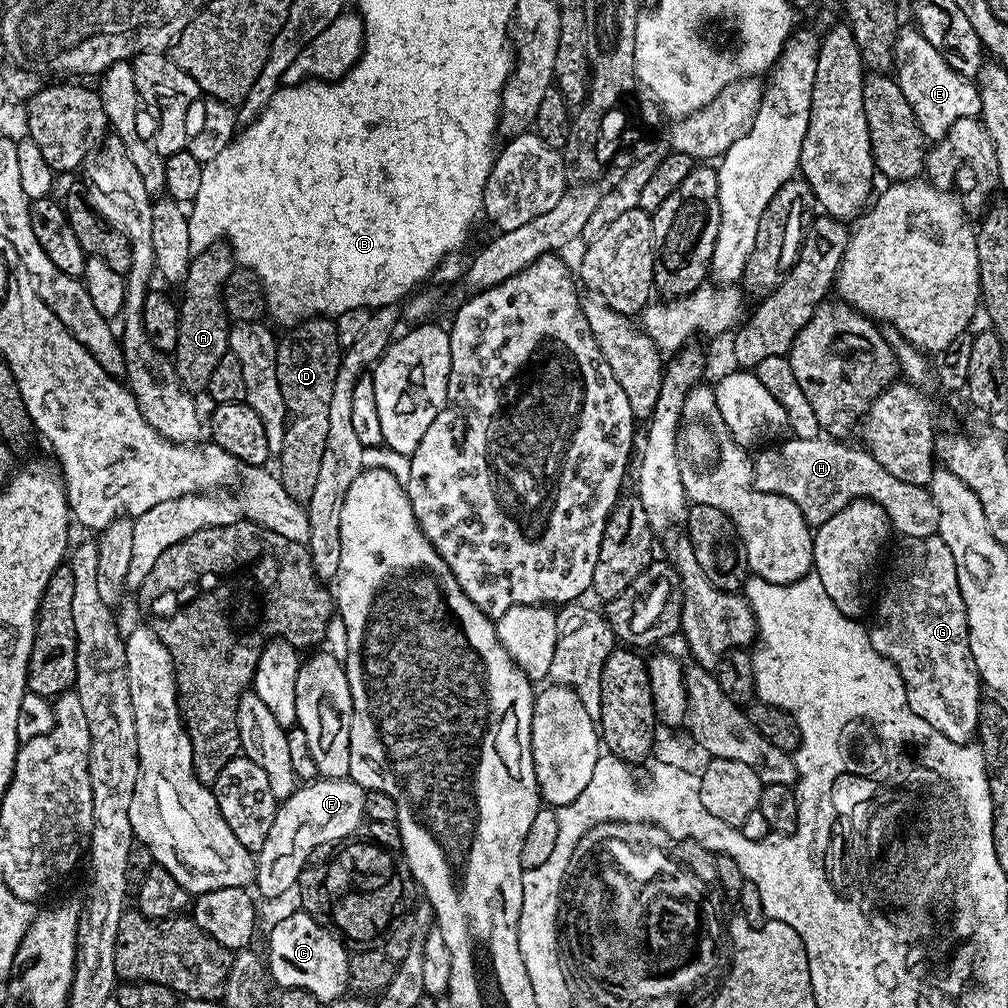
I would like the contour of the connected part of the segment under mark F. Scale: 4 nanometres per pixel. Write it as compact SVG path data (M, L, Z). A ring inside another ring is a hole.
M318 778L299 785L290 798L281 801L274 823L266 834L262 850L256 854L255 887L260 896L270 898L296 885L297 878L307 867L308 855L319 844L338 844L352 835L365 821L367 791L350 778L343 780Z

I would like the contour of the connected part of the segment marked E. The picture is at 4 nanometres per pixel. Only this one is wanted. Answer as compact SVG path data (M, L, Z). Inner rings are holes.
M901 27L897 31L893 48L894 72L927 141L937 142L947 134L956 120L979 117L980 89L975 81L958 74L942 58L942 54L928 44L928 39L917 27L911 27Z

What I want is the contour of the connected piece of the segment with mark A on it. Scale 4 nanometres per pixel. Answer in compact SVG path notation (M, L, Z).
M224 242L211 244L189 259L188 270L182 281L184 297L179 297L178 300L180 325L174 353L178 382L182 382L187 392L207 393L210 374L214 371L214 366L218 366L218 358L228 353L230 321L224 309L224 283L233 271L232 249Z

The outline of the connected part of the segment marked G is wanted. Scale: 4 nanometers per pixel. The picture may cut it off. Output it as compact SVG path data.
M939 534L914 538L909 536L899 541L900 549L892 560L884 593L876 604L876 617L868 628L868 637L878 654L892 663L902 678L908 692L908 704L934 730L946 734L952 742L969 743L976 736L978 710L982 703L982 681L974 666L968 641L966 606L962 602L962 590L958 586L958 570L950 546L942 542Z

